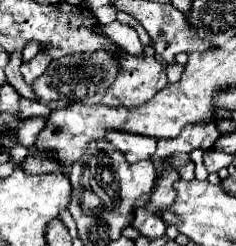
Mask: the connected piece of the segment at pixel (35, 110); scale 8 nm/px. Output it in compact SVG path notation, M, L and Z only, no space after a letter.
M22 98L19 104L18 117L21 119L27 119L33 116L45 116L51 113L51 109L47 105L43 105L39 102L30 102L26 98Z

